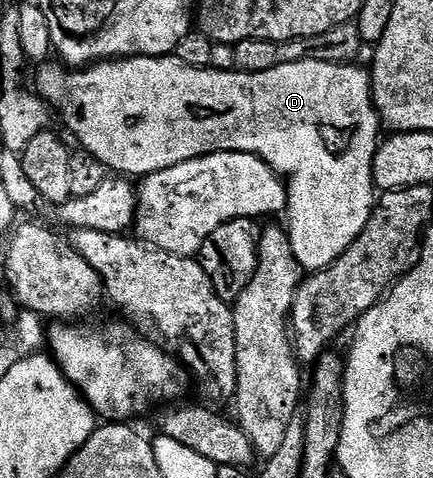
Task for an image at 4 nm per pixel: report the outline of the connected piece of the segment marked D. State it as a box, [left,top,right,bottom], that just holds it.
[36,55,383,273]

